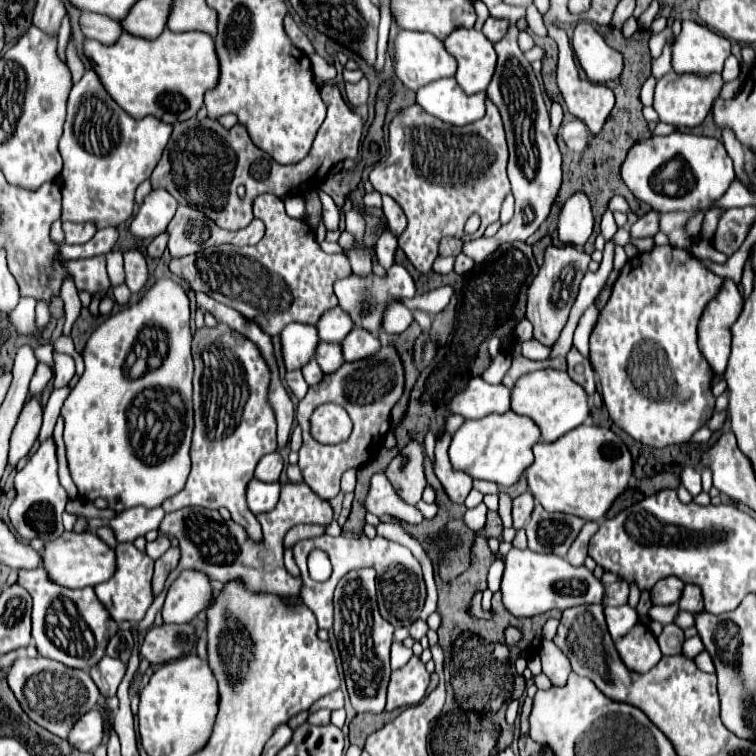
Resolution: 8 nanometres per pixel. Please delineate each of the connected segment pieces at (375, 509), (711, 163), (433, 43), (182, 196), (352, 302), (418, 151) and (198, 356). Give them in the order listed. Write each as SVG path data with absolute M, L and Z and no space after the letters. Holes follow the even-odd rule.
M384 474L372 476L364 506L366 506L366 512L376 514L378 518L392 516L404 524L420 524L424 520L422 514L416 510L416 506L410 506L410 504L406 506L406 502L398 500L392 484L386 480Z
M672 132L668 136L652 136L648 140L636 142L628 154L626 160L622 164L622 180L626 182L626 186L632 190L632 194L650 204L652 208L658 208L662 214L672 212L672 210L696 210L696 208L708 208L714 200L718 200L728 186L732 184L732 180L736 178L734 174L734 166L732 166L732 158L728 156L724 144L716 138L706 138L706 136L694 136L694 134L684 134L684 132ZM672 158L684 158L684 162L690 168L690 174L694 178L694 186L682 194L682 196L666 196L662 192L656 192L652 188L652 178L654 174Z
M400 30L394 40L394 74L410 90L418 90L422 84L434 82L454 74L454 58L442 48L442 40L430 36L428 32L408 32Z
M324 84L320 94L324 104L328 106L328 114L314 138L312 150L300 162L288 166L278 164L274 158L252 144L242 124L226 130L212 118L190 118L172 126L172 136L150 176L152 188L166 188L178 200L178 204L198 208L224 230L246 228L254 218L252 202L256 196L264 192L274 196L290 196L312 190L322 184L328 170L336 162L348 158L354 160L358 156L358 144L364 126L362 118L354 114L350 106L342 100L338 86ZM238 186L246 188L244 200L240 200L236 194Z
M394 264L386 270L384 277L371 274L367 278L363 278L352 272L350 276L334 282L334 292L338 296L338 306L344 308L344 312L348 312L348 316L354 320L354 326L364 328L373 333L374 336L378 336L387 304L402 300L402 298L414 298L416 286L414 286L414 280L408 274L408 270L400 264ZM363 309L366 309L367 312L363 312Z
M486 98L484 118L456 128L422 112L418 104L412 104L394 116L388 130L388 158L374 166L370 182L380 194L392 196L402 206L408 226L398 236L398 246L418 272L428 274L432 262L438 258L438 240L456 236L468 242L480 238L486 226L498 220L502 200L510 192L506 176L508 148L500 112L492 100ZM474 212L480 214L482 224L474 234L466 236L464 224Z
M224 324L216 326L214 330L204 328L202 332L196 332L192 340L192 356L194 356L194 422L196 422L192 448L190 448L192 470L184 490L180 490L176 496L166 500L162 508L166 512L174 512L186 506L202 506L202 508L224 506L230 510L232 520L244 526L250 540L262 542L260 522L246 508L246 484L252 480L254 468L260 462L260 458L276 450L276 418L268 404L268 384L270 384L268 366L262 360L258 348L250 344L250 340L238 336L238 332L226 328Z

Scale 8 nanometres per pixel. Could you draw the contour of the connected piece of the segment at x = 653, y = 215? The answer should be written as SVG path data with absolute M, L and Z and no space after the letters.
M650 210L644 216L640 216L632 226L630 232L634 238L646 238L646 236L654 236L658 232L658 222L660 222L660 212L658 210Z

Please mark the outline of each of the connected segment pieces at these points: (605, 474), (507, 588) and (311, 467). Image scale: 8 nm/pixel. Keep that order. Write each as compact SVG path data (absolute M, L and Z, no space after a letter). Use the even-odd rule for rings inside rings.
M582 424L550 444L538 442L532 446L532 454L534 454L534 462L524 472L528 490L534 496L534 500L538 500L550 512L564 512L584 520L598 522L606 516L612 502L626 490L628 480L632 478L632 456L628 448L622 444L622 440L614 432L594 424Z
M512 548L504 556L504 574L500 582L500 592L502 592L502 604L512 616L530 618L536 614L544 614L552 608L566 610L578 604L602 604L604 586L590 570L586 570L584 566L576 568L560 556L546 556L530 550Z
M380 346L380 350L368 358L356 362L344 362L336 372L324 374L322 382L308 388L308 394L300 400L296 408L296 420L302 426L302 448L298 450L298 466L302 470L304 482L324 500L332 500L340 492L340 478L350 468L362 468L368 464L378 450L382 440L390 430L390 412L396 406L404 392L404 366L396 348ZM326 402L334 402L346 408L354 422L354 430L346 442L324 446L310 436L310 416L312 412Z

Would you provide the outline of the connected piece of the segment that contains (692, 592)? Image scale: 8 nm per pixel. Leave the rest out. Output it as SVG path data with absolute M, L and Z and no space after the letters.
M688 584L688 586L684 588L684 594L682 594L682 598L680 598L678 604L680 604L682 610L686 610L686 612L690 612L690 614L694 614L694 616L704 610L702 594L700 594L698 588L694 588L692 584Z

